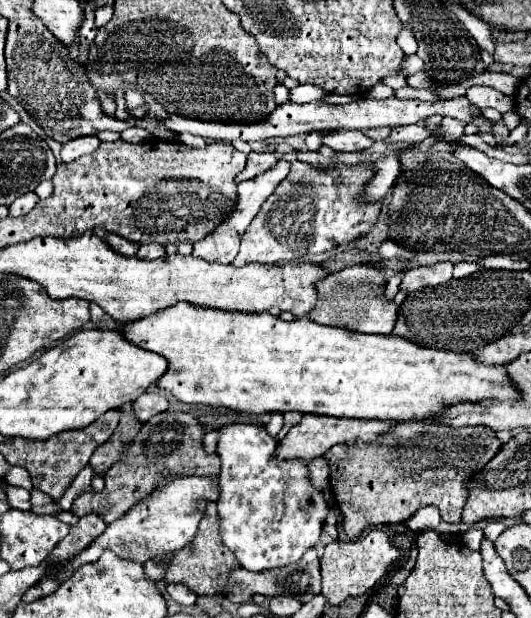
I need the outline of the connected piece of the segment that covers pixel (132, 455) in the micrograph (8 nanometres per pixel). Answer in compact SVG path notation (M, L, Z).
M161 412L153 416L149 422L143 424L137 438L125 448L121 464L115 464L105 474L105 490L95 492L87 490L83 492L75 502L71 512L77 516L85 516L89 512L99 514L103 522L111 524L117 518L121 518L131 506L141 502L147 494L151 494L161 484L179 478L179 476L193 476L193 474L205 474L215 480L215 474L219 474L219 456L217 454L205 454L201 446L203 428L197 422L195 416L185 412Z

